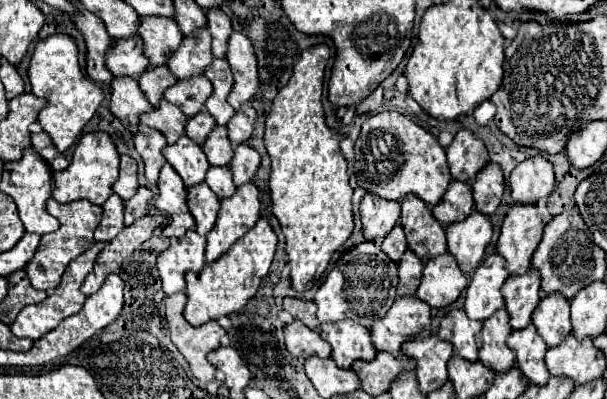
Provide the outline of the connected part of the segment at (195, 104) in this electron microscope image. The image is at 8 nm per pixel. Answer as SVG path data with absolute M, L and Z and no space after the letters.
M192 77L192 81L178 81L164 93L164 99L180 107L186 117L194 117L204 109L204 103L212 95L212 83L208 77Z

